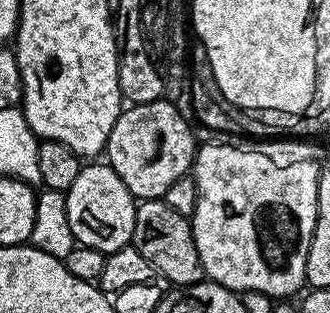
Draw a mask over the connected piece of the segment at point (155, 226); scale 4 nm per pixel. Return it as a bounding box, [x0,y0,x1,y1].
[131,198,204,287]

